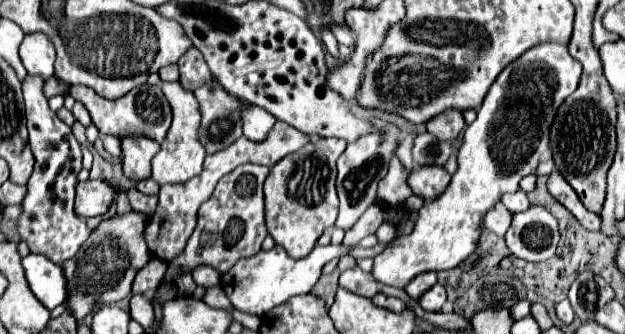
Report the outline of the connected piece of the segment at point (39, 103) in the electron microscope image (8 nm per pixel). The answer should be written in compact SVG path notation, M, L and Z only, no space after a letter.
M27 75L23 83L29 145L35 157L35 169L27 183L25 199L21 201L23 213L17 219L17 233L29 245L31 253L41 253L53 263L61 265L77 253L77 247L89 237L89 229L81 217L73 213L75 185L81 171L81 145L75 141L71 127L57 119L43 97L43 79Z

